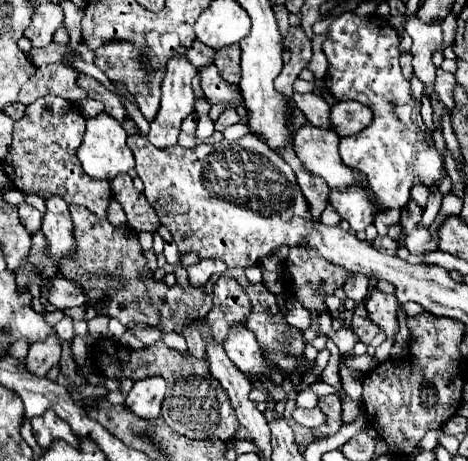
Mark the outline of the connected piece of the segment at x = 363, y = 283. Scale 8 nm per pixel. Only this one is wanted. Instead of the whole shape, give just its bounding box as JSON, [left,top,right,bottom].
[343,274,367,304]

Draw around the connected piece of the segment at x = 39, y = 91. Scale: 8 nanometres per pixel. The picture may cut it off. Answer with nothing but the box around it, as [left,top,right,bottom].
[19,64,87,104]

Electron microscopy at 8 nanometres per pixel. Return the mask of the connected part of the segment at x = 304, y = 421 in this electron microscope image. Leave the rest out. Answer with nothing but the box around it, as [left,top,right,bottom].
[293,408,325,428]

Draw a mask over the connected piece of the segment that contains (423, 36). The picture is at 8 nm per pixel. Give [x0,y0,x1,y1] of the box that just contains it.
[405,14,443,96]

